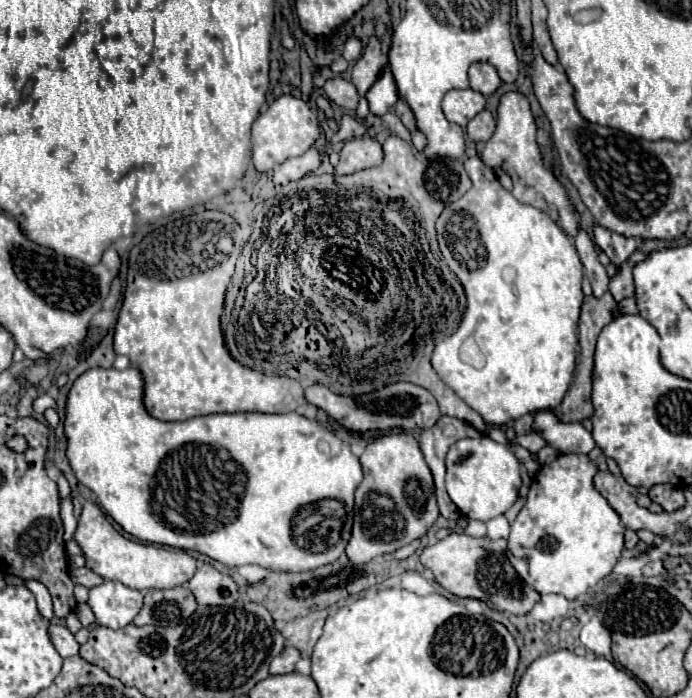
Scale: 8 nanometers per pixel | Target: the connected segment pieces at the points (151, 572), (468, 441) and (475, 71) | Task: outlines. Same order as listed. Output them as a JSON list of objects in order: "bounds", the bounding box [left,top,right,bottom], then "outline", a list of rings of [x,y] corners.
[{"bounds":[75,500,197,590],"outline":[[[87,500],[83,504],[75,540],[83,548],[87,566],[93,572],[103,576],[105,580],[123,582],[125,586],[135,588],[135,590],[175,588],[175,586],[187,584],[197,570],[197,560],[191,554],[187,554],[185,550],[171,550],[171,548],[161,548],[161,546],[153,546],[153,544],[139,544],[133,540],[127,540],[113,528],[113,524],[107,520],[107,516],[101,512],[101,508],[97,504],[93,504],[91,500]]]},{"bounds":[445,436,521,522],"outline":[[[489,436],[463,438],[447,452],[445,486],[453,504],[467,518],[489,522],[495,516],[501,516],[519,498],[521,484],[521,462],[511,450],[507,450],[507,446],[497,444]]]},{"bounds":[469,62,501,96],"outline":[[[489,62],[471,64],[469,66],[469,82],[471,82],[471,88],[481,92],[483,96],[493,94],[501,86],[501,78]]]}]

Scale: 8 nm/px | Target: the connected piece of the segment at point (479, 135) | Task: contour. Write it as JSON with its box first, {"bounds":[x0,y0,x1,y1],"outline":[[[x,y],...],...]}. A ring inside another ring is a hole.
{"bounds":[467,110,495,142],"outline":[[[483,110],[479,112],[469,124],[467,124],[467,136],[473,140],[473,142],[487,142],[491,138],[495,130],[495,118],[489,110]]]}

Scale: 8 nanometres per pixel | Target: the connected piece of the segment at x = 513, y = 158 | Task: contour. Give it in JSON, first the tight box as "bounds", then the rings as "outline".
{"bounds":[481,94,579,238],"outline":[[[521,94],[501,96],[497,116],[499,116],[497,118],[497,128],[499,130],[495,130],[493,138],[487,142],[487,146],[481,154],[483,162],[491,168],[501,166],[513,178],[515,198],[523,204],[531,204],[531,206],[547,212],[573,238],[577,234],[577,228],[579,228],[579,214],[575,212],[567,190],[561,188],[563,184],[541,162],[541,150],[535,142],[537,124],[535,124],[535,118],[531,114],[531,108],[529,108],[527,100]]]}

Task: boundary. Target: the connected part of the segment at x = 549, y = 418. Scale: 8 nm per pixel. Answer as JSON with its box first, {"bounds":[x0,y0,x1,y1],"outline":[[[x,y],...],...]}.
{"bounds":[533,412,595,454],"outline":[[[537,412],[533,430],[541,432],[541,436],[549,442],[549,446],[553,446],[563,454],[567,452],[589,454],[595,448],[595,440],[591,432],[585,430],[583,424],[577,424],[577,422],[563,424],[557,420],[553,412]]]}

